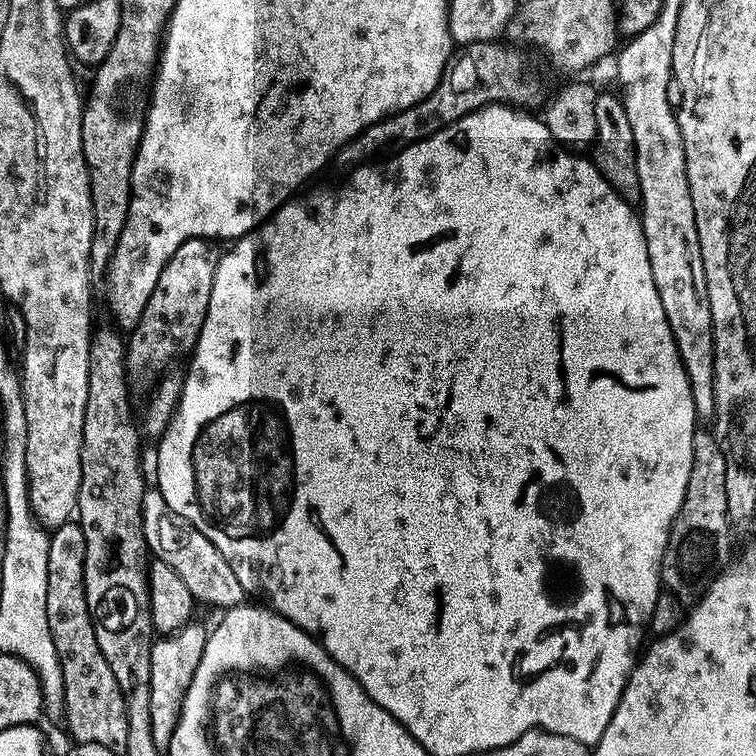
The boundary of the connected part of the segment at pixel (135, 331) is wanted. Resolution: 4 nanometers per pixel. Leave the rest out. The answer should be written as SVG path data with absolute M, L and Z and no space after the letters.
M199 238L182 242L182 246L174 250L158 274L158 286L154 286L150 302L146 302L142 314L136 319L135 328L131 329L126 340L124 366L127 380L133 389L147 389L171 365L168 363L175 356L183 352L184 355L191 353L195 348L206 310L210 306L210 290L214 286L218 252L212 248L215 247L209 241Z

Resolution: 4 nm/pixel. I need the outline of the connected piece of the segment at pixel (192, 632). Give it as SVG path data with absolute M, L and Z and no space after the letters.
M189 622L178 632L157 639L150 650L150 730L154 736L154 746L167 749L170 738L178 726L182 702L198 662L202 662L202 650L206 650L209 629L197 622Z

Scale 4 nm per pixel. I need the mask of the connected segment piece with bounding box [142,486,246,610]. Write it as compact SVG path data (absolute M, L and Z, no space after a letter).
M152 486L147 489L142 498L142 526L146 534L149 553L155 559L166 562L182 582L186 582L186 590L190 590L193 601L213 604L219 610L227 610L245 603L246 584L241 573L232 569L232 564L226 562L222 554L192 524L187 524L181 516L176 516L170 506L166 506L166 498L162 498L159 488Z

